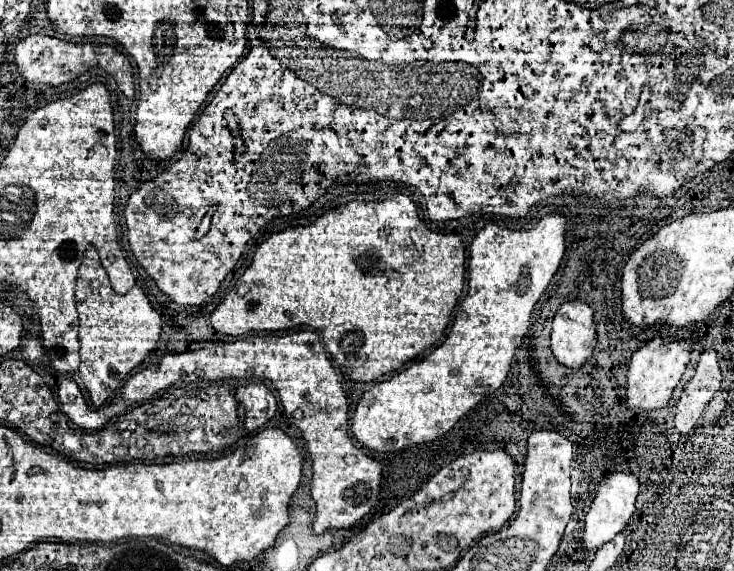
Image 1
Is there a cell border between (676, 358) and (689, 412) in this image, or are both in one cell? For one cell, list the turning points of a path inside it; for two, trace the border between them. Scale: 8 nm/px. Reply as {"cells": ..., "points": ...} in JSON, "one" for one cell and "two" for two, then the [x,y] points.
{"cells":"two","points":[[667,406],[667,404],[672,400],[673,392],[675,391],[677,384],[681,381],[683,374],[686,372],[687,366]]}

